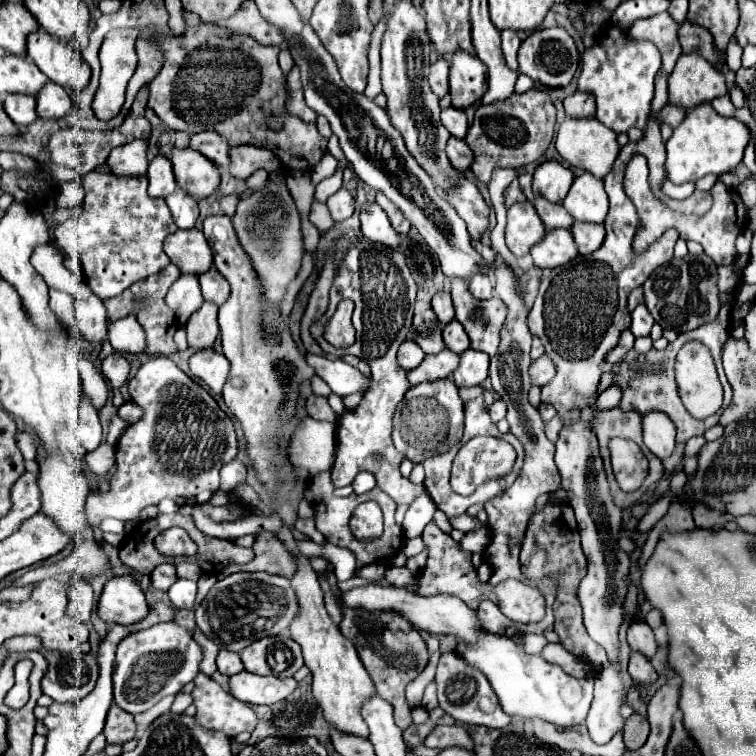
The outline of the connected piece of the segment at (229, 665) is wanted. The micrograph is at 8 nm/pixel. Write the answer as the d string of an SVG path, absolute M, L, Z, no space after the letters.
M222 649L222 651L218 653L218 671L220 671L222 675L228 675L228 677L244 671L244 665L242 665L242 661L240 661L240 655Z

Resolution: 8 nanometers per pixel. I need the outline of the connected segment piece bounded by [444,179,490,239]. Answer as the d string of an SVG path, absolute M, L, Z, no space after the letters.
M462 179L458 187L444 193L444 199L464 219L472 239L482 239L486 235L488 223L490 223L490 207L472 181Z

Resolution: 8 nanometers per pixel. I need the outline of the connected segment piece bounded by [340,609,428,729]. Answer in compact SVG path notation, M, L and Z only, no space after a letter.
M342 609L344 619L340 623L342 635L352 641L358 651L360 661L364 663L368 675L376 683L378 695L392 703L394 719L400 729L412 725L410 707L404 699L404 689L410 681L414 681L420 671L428 663L428 649L424 639L412 625L396 613L382 613L382 611L364 611L364 609Z

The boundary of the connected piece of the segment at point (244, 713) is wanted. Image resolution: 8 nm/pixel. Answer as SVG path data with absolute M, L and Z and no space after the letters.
M202 671L194 679L192 699L196 707L194 717L206 729L222 731L224 735L234 737L240 731L254 731L256 727L254 709L242 701L236 701Z

